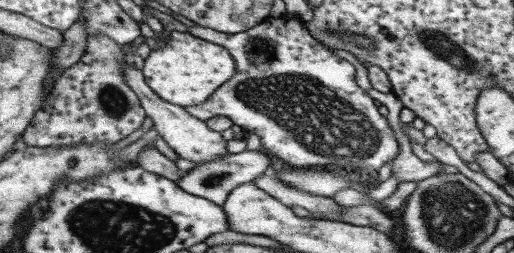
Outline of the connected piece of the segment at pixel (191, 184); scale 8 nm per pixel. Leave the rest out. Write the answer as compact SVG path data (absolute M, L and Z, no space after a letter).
M244 150L241 153L227 154L223 158L198 163L191 170L187 170L186 175L179 178L176 184L187 193L195 194L197 197L204 197L209 201L213 201L215 205L222 206L235 187L239 187L243 183L249 183L249 181L261 176L270 165L271 158L262 153L261 150Z

